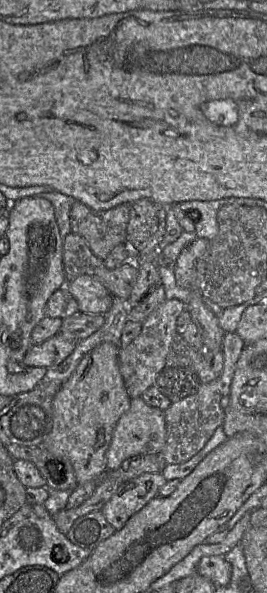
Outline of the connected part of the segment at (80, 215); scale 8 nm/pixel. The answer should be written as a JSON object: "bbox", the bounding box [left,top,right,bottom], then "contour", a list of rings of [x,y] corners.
{"bbox":[70,201,130,260],"contour":[[[75,201],[70,211],[72,233],[83,237],[93,254],[105,260],[117,246],[127,242],[130,204],[120,204],[105,211],[95,211]]]}

